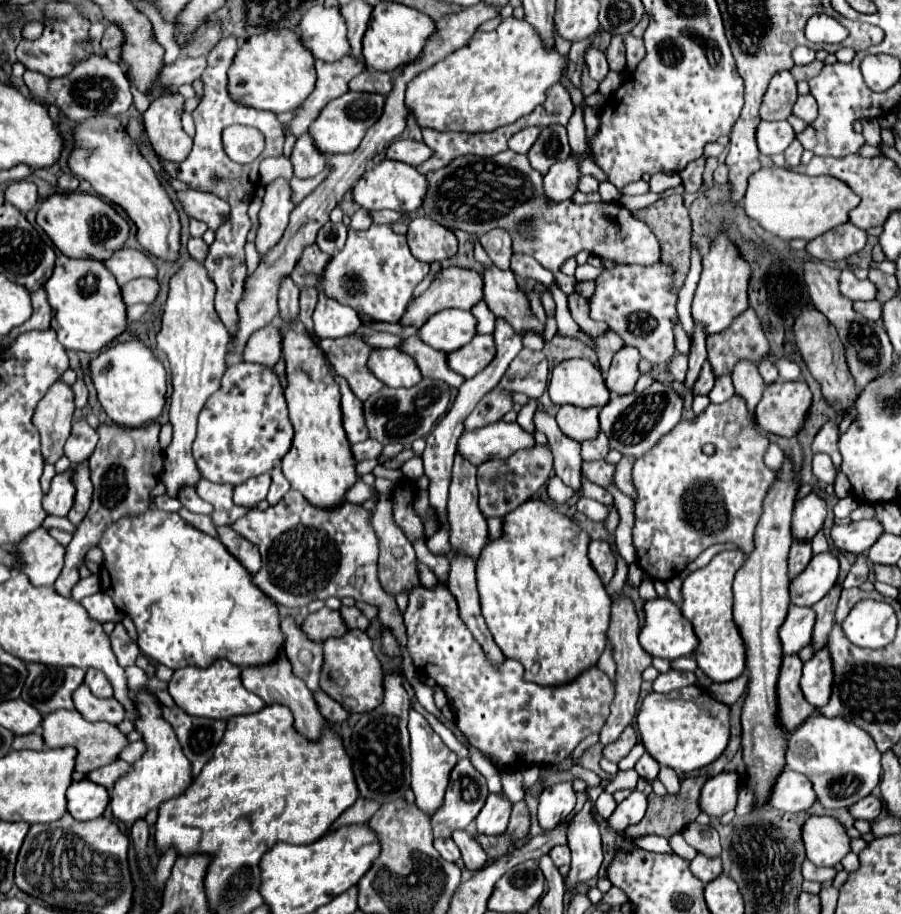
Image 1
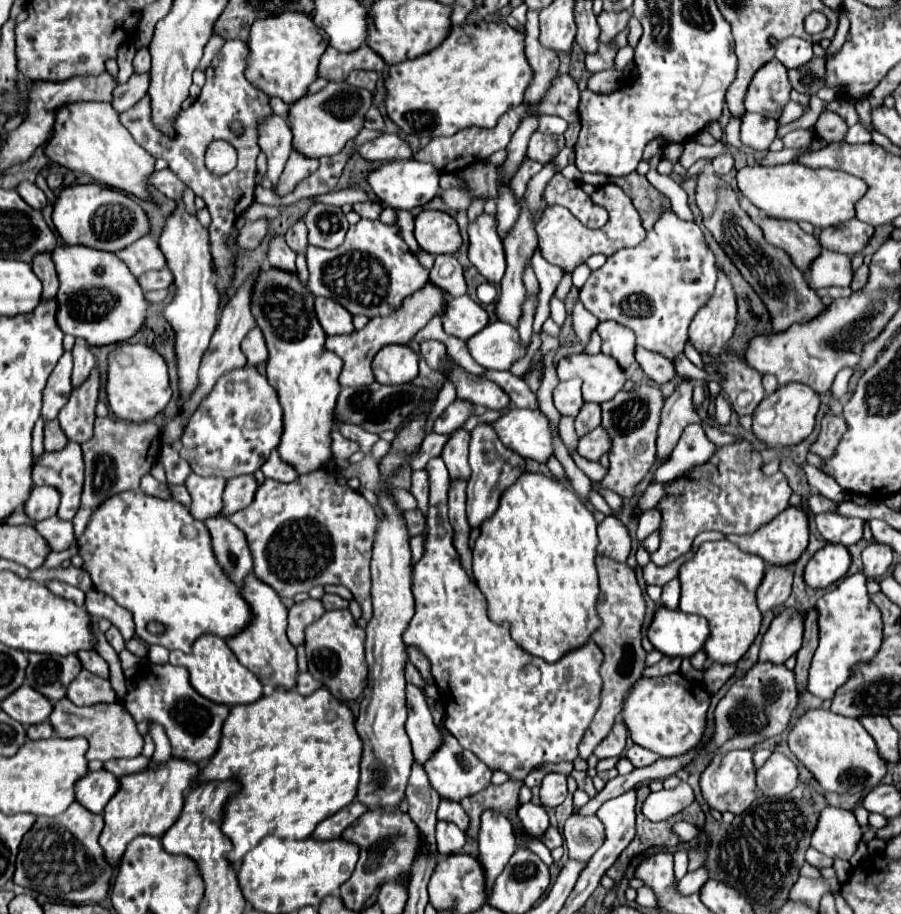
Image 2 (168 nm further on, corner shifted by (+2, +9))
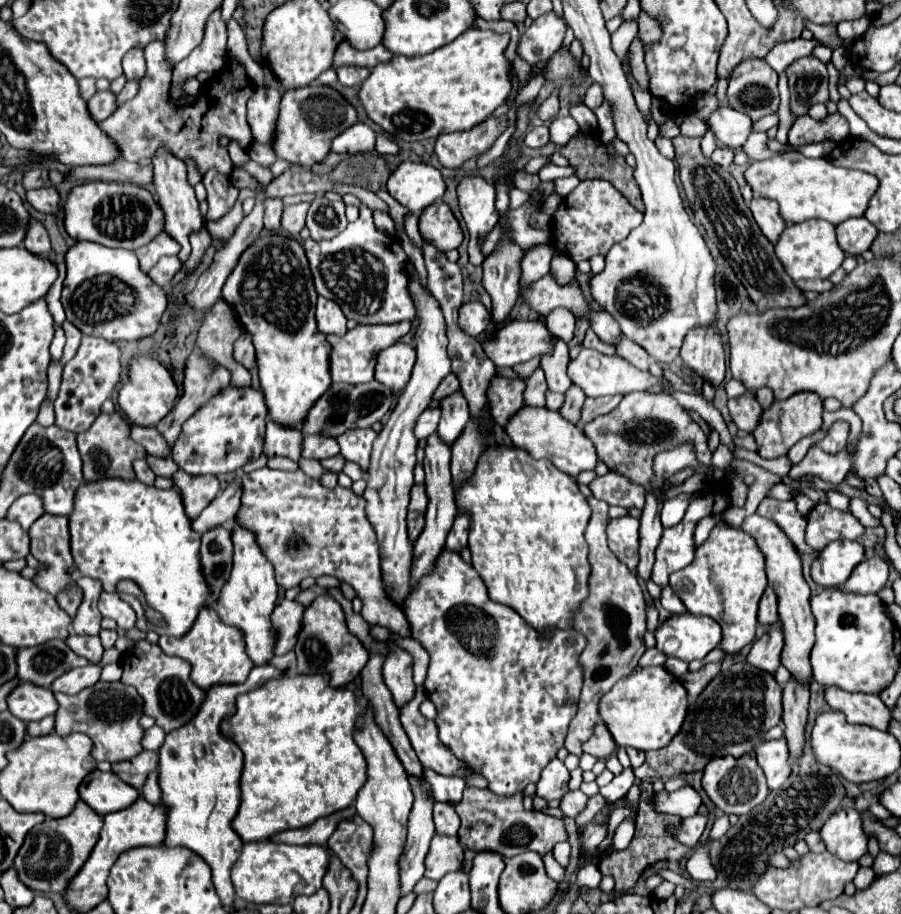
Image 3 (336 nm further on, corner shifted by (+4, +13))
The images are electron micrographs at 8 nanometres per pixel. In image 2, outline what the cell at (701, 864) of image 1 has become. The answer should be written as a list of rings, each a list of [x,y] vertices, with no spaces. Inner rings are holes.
[[[698,868],[696,872],[692,874],[686,874],[680,882],[678,882],[678,892],[682,892],[684,896],[690,896],[690,894],[698,894],[702,884],[708,880],[708,874],[704,868]]]

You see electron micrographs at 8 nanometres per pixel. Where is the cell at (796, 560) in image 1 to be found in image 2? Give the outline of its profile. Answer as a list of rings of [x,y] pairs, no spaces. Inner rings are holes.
[[[768,566],[766,576],[758,588],[758,608],[760,612],[774,610],[776,606],[782,606],[792,588],[792,566]]]

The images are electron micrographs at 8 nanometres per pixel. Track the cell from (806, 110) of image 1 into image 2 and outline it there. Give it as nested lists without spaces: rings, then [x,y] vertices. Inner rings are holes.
[[[790,100],[790,102],[786,104],[786,108],[782,110],[782,114],[780,114],[780,118],[778,118],[778,124],[780,124],[780,126],[786,126],[786,124],[798,120],[802,114],[804,114],[804,110],[802,110],[796,102]]]

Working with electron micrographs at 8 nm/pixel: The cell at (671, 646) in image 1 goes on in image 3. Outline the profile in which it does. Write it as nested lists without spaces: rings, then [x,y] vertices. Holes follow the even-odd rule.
[[[690,612],[674,614],[658,624],[654,636],[660,652],[684,662],[704,658],[712,648],[718,646],[722,638],[720,624],[716,620]]]

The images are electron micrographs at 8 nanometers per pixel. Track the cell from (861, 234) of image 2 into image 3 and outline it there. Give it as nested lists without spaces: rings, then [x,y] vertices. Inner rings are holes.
[[[864,216],[860,218],[848,218],[842,224],[836,226],[836,238],[838,238],[838,246],[846,252],[846,254],[862,254],[864,250],[870,248],[870,244],[874,242],[878,230],[876,226],[872,226]]]

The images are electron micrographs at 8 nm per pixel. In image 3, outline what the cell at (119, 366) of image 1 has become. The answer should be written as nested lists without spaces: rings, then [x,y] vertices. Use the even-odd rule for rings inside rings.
[[[136,354],[128,362],[128,382],[124,382],[118,390],[118,406],[128,416],[128,420],[136,426],[152,426],[160,422],[170,410],[178,396],[176,384],[170,372],[154,358]]]

